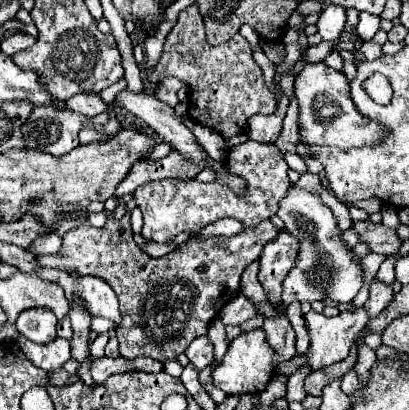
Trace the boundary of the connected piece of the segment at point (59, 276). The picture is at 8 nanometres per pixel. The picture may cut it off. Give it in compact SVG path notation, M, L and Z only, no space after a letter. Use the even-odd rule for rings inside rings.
M40 267L38 271L34 271L34 275L38 275L40 279L58 283L66 291L68 301L72 297L80 297L94 317L106 317L106 319L114 321L116 325L120 323L116 293L112 291L112 287L104 279L98 279L98 277L78 277L78 279L74 279L66 271L48 269L48 267Z

